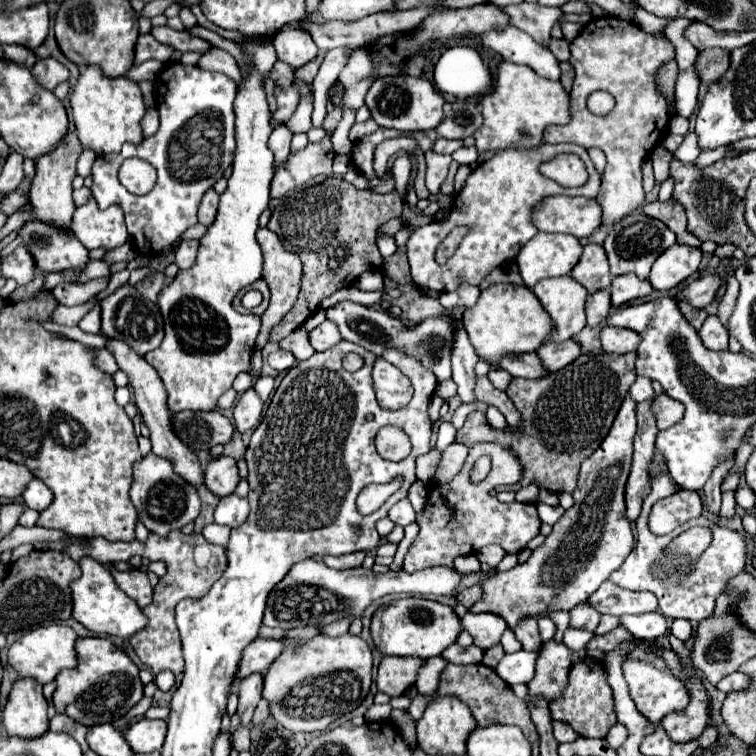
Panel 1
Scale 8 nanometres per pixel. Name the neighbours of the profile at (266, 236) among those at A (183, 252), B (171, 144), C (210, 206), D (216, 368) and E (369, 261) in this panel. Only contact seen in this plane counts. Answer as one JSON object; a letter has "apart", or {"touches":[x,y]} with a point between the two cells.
{"A":"apart","B":"apart","C":"apart","D":{"touches":[260,250]},"E":{"touches":[300,277]}}

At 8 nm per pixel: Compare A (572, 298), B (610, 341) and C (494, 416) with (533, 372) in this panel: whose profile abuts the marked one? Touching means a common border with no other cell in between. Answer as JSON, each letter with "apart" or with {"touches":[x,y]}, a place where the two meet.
{"A":"apart","B":"apart","C":"apart"}

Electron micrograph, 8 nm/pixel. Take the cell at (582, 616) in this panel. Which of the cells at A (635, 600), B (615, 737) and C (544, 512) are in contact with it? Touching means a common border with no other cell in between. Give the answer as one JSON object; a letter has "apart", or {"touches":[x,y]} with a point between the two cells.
{"A":{"touches":[594,608]},"B":"apart","C":"apart"}

